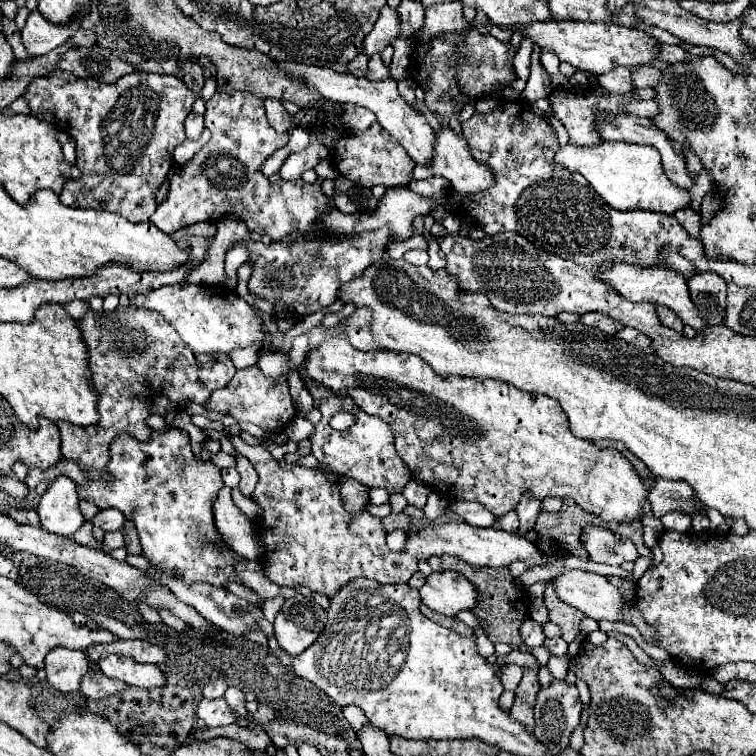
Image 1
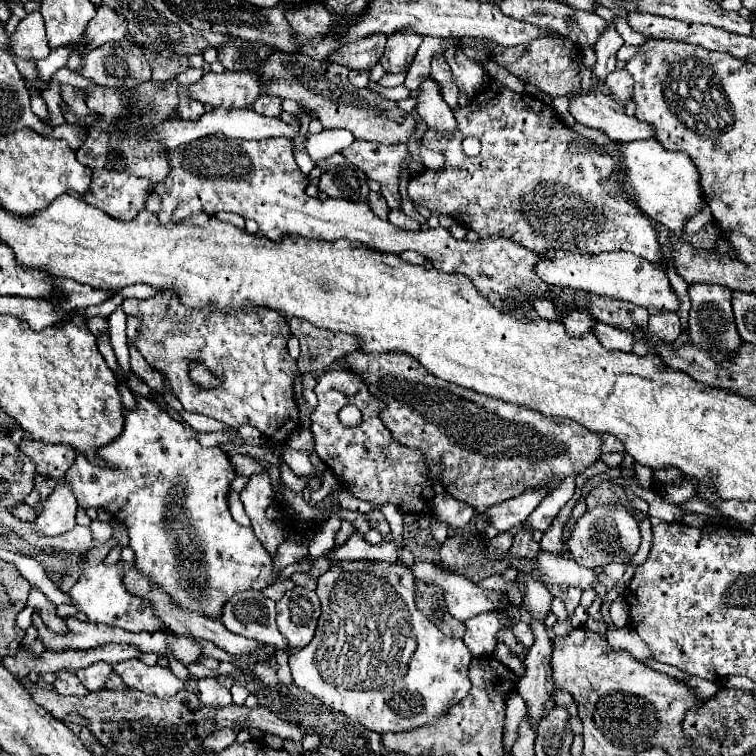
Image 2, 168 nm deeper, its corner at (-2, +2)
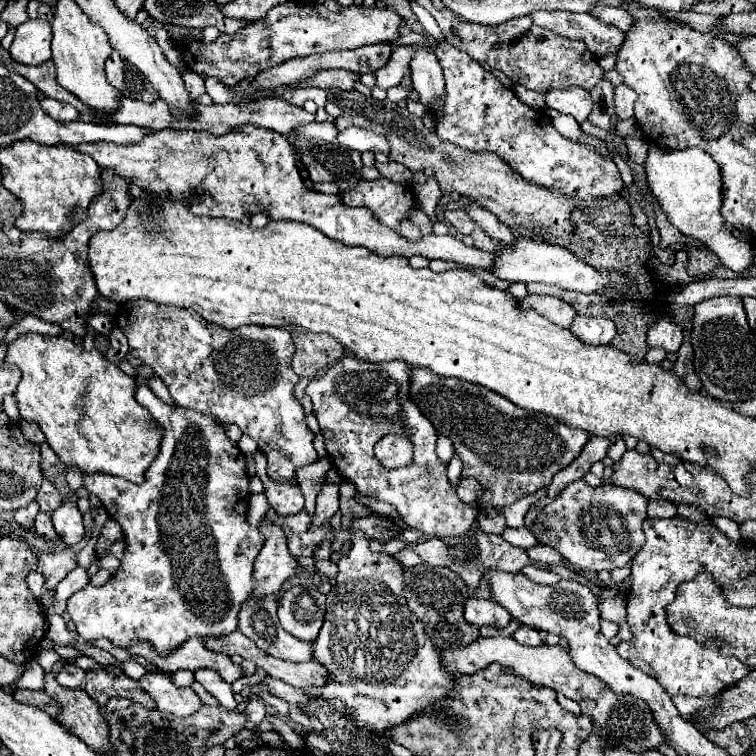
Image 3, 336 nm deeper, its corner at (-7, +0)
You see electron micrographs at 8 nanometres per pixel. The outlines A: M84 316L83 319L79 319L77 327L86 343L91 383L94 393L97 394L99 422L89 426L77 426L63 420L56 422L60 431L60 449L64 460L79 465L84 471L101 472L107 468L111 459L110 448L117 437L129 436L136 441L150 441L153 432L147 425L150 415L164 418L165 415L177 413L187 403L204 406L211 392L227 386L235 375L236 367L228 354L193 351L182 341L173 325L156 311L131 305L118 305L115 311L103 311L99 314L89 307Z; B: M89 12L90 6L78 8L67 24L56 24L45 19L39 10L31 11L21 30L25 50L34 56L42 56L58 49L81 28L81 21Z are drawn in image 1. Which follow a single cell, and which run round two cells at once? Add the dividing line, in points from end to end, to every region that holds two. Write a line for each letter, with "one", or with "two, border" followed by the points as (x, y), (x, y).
A: one
B: one

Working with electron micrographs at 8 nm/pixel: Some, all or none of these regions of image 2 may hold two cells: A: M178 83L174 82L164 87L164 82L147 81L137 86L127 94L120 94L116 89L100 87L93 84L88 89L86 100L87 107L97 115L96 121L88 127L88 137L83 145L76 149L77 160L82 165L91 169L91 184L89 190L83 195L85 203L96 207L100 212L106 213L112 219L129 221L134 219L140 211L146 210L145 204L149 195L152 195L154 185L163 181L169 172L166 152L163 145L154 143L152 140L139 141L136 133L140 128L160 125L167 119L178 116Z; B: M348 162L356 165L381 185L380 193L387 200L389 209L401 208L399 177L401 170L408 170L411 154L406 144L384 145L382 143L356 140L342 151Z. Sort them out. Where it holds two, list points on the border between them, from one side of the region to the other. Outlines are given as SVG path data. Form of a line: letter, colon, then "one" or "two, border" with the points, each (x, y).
A: one
B: one

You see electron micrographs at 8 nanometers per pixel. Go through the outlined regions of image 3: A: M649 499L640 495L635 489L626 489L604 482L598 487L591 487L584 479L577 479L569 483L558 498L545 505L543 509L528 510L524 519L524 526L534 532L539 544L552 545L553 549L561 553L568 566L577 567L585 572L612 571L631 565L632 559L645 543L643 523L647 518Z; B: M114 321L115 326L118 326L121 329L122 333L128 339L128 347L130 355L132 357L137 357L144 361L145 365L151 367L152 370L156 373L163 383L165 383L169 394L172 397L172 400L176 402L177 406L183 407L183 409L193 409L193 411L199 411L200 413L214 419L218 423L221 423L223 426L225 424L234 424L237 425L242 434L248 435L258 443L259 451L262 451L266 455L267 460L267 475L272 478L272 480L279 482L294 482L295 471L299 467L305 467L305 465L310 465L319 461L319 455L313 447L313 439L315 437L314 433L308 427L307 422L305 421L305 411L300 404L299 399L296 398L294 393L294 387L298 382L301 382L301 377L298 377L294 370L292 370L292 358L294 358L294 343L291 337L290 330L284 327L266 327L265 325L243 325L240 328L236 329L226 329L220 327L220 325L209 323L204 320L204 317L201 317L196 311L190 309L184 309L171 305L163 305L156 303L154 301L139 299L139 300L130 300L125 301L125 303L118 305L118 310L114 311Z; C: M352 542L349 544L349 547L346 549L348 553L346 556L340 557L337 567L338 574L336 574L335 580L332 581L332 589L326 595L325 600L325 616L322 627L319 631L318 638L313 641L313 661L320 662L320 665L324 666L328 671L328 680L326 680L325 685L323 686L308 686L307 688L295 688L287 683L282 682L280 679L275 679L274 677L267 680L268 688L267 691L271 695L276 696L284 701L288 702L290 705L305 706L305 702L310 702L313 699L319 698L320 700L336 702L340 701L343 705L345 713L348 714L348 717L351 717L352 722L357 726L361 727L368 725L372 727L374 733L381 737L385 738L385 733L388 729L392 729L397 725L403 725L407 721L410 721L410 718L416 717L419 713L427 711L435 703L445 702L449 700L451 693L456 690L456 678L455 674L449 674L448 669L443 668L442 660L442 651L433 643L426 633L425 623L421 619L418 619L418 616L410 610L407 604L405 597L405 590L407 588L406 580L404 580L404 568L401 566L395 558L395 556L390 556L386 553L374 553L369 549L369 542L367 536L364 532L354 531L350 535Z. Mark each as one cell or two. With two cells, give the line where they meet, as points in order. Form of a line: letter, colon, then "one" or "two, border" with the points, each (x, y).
A: one
B: one
C: one

